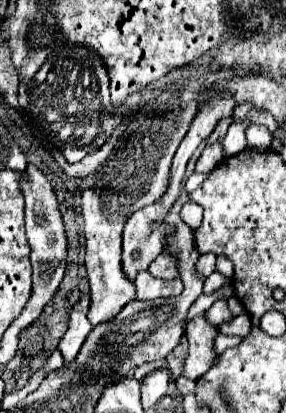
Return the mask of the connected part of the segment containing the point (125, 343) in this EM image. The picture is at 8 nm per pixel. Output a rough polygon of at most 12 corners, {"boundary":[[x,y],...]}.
{"boundary":[[188,193],[166,218],[185,291],[131,301],[93,327],[77,355],[83,377],[133,377],[179,343],[201,295]]}

